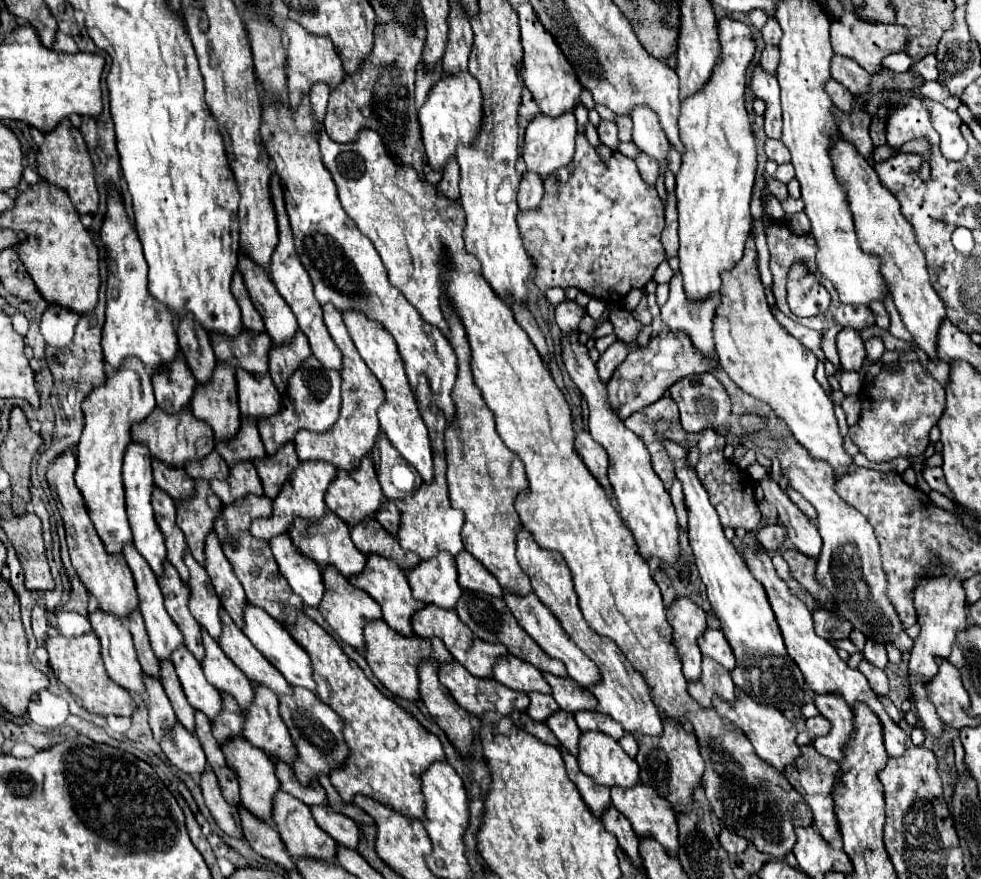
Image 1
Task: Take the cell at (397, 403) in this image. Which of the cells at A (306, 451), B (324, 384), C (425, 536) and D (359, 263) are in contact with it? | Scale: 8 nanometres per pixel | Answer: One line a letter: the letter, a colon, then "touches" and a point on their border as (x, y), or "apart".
A: touches (368, 369)
B: apart
C: touches (429, 438)
D: touches (394, 341)

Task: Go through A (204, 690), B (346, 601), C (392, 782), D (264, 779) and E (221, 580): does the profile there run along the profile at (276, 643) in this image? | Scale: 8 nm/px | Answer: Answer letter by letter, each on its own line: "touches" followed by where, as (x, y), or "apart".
A: apart
B: apart
C: touches (308, 657)
D: apart
E: touches (243, 616)

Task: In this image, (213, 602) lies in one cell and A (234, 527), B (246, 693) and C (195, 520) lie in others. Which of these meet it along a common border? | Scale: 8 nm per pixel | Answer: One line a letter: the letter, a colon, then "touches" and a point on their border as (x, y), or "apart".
A: apart
B: touches (209, 634)
C: touches (195, 559)

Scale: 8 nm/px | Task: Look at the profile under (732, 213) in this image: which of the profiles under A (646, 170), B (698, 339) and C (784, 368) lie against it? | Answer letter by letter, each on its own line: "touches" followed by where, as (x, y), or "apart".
A: apart
B: touches (686, 296)
C: touches (734, 266)

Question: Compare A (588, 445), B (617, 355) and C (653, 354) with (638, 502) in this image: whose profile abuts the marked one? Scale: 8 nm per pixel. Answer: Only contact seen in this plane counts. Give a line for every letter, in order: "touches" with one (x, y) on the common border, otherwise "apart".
A: touches (607, 456)
B: touches (598, 375)
C: touches (610, 406)

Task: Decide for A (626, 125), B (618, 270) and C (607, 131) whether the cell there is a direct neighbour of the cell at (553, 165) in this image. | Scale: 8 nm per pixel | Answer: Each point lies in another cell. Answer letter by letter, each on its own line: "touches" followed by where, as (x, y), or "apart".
A: apart
B: touches (570, 162)
C: apart

